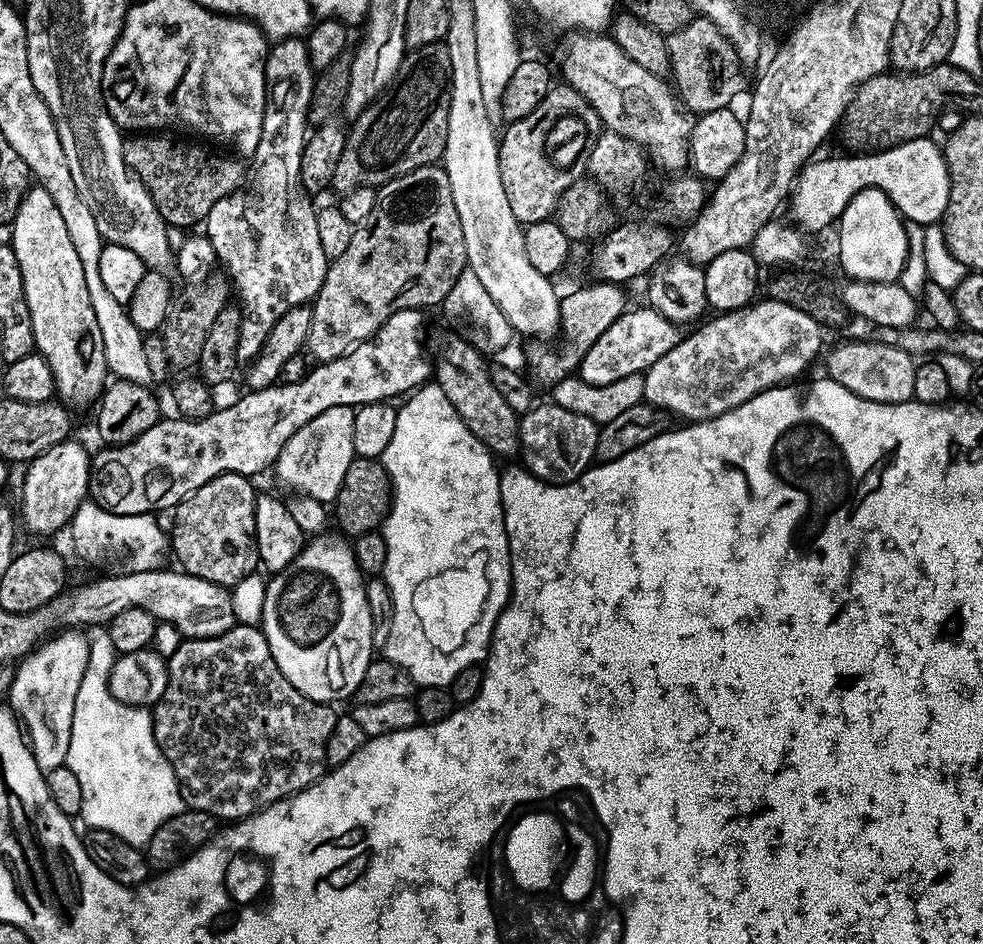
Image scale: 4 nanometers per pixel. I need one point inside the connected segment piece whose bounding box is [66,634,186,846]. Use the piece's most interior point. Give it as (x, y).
(129, 788)

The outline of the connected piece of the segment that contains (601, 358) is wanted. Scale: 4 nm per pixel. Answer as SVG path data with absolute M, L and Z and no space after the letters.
M650 306L621 312L617 320L605 330L600 338L595 340L586 350L586 354L578 365L578 375L581 380L594 386L606 386L618 382L627 376L639 376L647 372L662 354L674 350L674 346L682 339L677 325L671 324L662 314L658 314Z

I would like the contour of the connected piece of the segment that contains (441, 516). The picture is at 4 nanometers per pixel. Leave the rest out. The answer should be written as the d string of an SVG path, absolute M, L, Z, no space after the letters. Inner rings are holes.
M421 384L404 402L396 413L398 426L394 426L394 438L390 438L390 446L386 446L382 457L394 493L392 507L382 525L388 551L382 579L392 591L394 622L382 652L386 659L406 670L413 685L448 688L458 673L479 665L487 657L496 620L510 599L512 557L508 555L500 472L493 453L456 415L450 398L442 394L437 384ZM450 562L448 572L436 578L438 582L442 580L442 586L434 590L432 574L438 574L442 564Z

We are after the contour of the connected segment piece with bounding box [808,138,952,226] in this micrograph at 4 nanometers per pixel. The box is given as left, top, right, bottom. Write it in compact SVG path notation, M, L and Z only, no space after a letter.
M925 138L893 144L876 150L874 154L868 153L832 156L832 168L818 168L818 198L808 200L845 200L849 203L860 190L874 187L886 192L905 221L913 220L920 226L943 221L952 183L939 143L936 145L932 138Z

